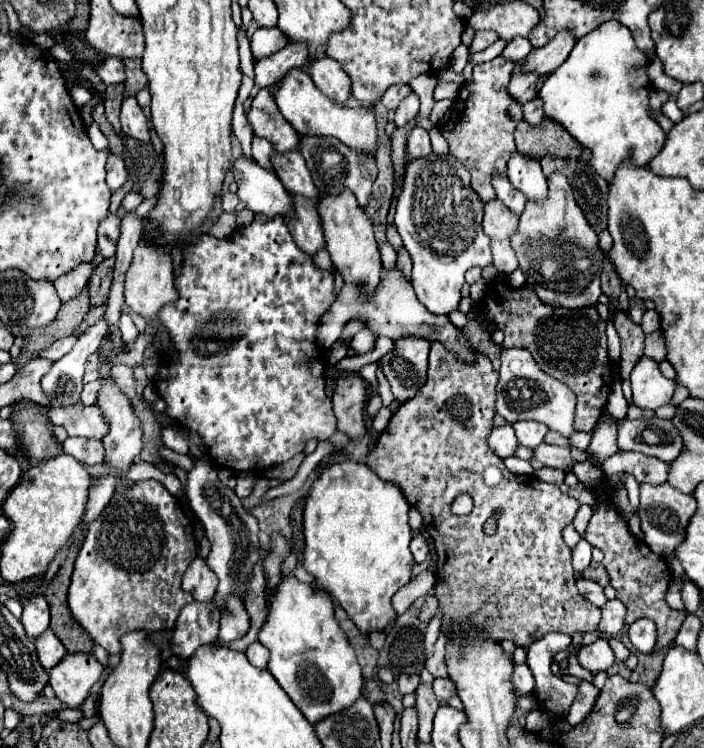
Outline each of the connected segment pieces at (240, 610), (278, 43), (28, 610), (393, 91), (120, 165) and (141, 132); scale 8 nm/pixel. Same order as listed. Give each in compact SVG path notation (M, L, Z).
M230 598L228 600L228 614L222 616L220 620L220 634L218 638L222 642L232 642L236 638L242 638L250 628L250 618L242 606L240 600Z
M258 28L250 38L250 48L252 48L252 56L256 62L260 62L266 56L272 56L286 44L288 44L288 40L278 28L270 28L270 30Z
M36 596L32 600L26 600L20 620L22 620L26 634L30 638L36 638L42 632L46 632L48 624L50 624L50 614L48 614L48 604L46 604L44 596Z
M396 84L396 86L386 90L386 94L382 98L382 104L388 110L394 110L400 104L400 100L404 100L404 96L408 96L408 92L412 92L412 88L408 84Z
M110 154L108 158L108 164L106 164L106 170L108 170L108 186L112 192L120 190L124 184L126 184L126 178L128 178L128 172L126 172L126 166L124 166L124 160L120 160L118 156Z
M134 96L126 98L122 102L122 110L120 110L120 122L122 122L122 130L140 140L140 142L150 142L150 130L148 130L148 118L144 114L144 110L140 108L138 100Z

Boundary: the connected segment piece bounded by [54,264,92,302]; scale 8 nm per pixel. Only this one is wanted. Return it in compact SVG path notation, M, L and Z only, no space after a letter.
M80 264L78 268L74 268L70 274L66 276L60 276L56 282L54 282L54 288L58 290L58 296L62 302L66 300L74 300L86 286L88 278L92 274L92 266L90 264Z

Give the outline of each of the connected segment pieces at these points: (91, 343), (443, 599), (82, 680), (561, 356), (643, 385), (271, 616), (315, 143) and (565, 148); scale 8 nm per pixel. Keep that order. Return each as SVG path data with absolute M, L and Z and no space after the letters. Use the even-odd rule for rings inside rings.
M102 318L98 324L90 326L84 334L80 334L80 340L72 348L72 352L62 356L42 378L42 390L50 400L50 408L64 408L80 402L86 358L98 350L104 336L106 322Z
M432 342L432 348L430 348L430 368L428 368L428 380L426 384L420 388L420 392L404 402L400 406L400 410L394 412L388 428L380 434L374 450L368 454L366 458L366 464L386 482L392 482L396 486L402 488L402 494L406 496L406 500L410 502L410 506L414 506L422 518L424 518L424 528L428 530L428 534L432 536L434 540L434 546L436 546L436 554L438 554L438 566L436 566L436 598L442 606L442 632L448 640L456 640L460 644L470 644L470 642L484 642L484 640L492 640L492 642L502 642L502 640L512 640L516 646L524 646L528 648L528 644L532 644L534 640L538 640L540 636L548 634L548 632L564 632L568 636L574 636L576 632L580 634L586 634L586 632L592 632L598 628L601 619L601 610L592 606L588 600L584 600L580 594L578 594L578 588L576 588L576 576L574 576L574 570L570 570L570 548L566 546L564 538L562 538L562 530L572 524L578 508L580 508L580 502L576 502L572 496L568 494L562 494L560 488L556 484L546 484L546 482L540 482L536 476L516 476L512 472L508 472L502 464L502 460L488 448L488 432L492 432L494 428L494 414L496 414L496 380L498 380L498 372L492 368L492 362L486 354L478 352L476 354L476 360L472 364L468 362L460 362L454 352L450 352L448 348L444 348L444 344L440 342ZM490 464L496 464L502 468L502 482L498 486L486 486L484 480L482 480L482 472L486 466ZM462 492L468 492L472 498L474 498L474 510L468 514L468 516L454 516L450 512L450 504L452 500L462 494ZM496 510L502 510L502 518L498 522L498 532L494 536L488 536L484 534L482 530L482 524L490 518L492 512Z
M68 654L50 670L50 684L64 706L80 708L102 670L102 664L92 654Z
M494 280L488 284L482 304L474 306L474 310L484 330L502 330L506 334L504 348L530 350L544 372L572 388L578 398L574 428L584 432L592 430L594 422L606 408L606 400L614 382L606 352L606 322L598 316L596 306L576 310L554 308L540 302L528 284L522 288L512 288L504 280Z
M642 356L630 374L632 402L642 410L658 410L670 404L676 390L674 380L660 374L658 362Z
M292 574L284 576L280 588L268 598L268 618L258 640L270 650L270 674L310 724L350 708L362 696L362 674L354 648L336 624L334 604L326 592L298 582Z
M300 136L300 140L302 140L302 156L312 172L316 188L330 196L336 196L342 190L350 190L356 196L360 208L366 208L372 198L372 184L378 174L376 160L368 158L366 154L350 150L348 146L340 144L340 140L316 138L316 136Z
M544 120L538 128L532 128L528 122L520 122L516 126L516 148L520 154L540 160L544 156L564 158L564 160L580 160L582 146L556 122Z

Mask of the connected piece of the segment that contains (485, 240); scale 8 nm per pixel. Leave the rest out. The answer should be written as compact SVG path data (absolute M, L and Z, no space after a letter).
M434 152L426 158L416 158L408 162L406 166L406 178L404 188L398 196L396 206L396 228L398 234L404 240L404 248L412 256L412 288L418 296L418 300L436 316L448 316L454 310L458 310L460 304L460 288L464 284L464 274L472 266L488 266L492 264L492 250L490 250L490 238L482 230L482 208L480 198L470 186L468 170L456 162L456 158L448 156L436 156Z

